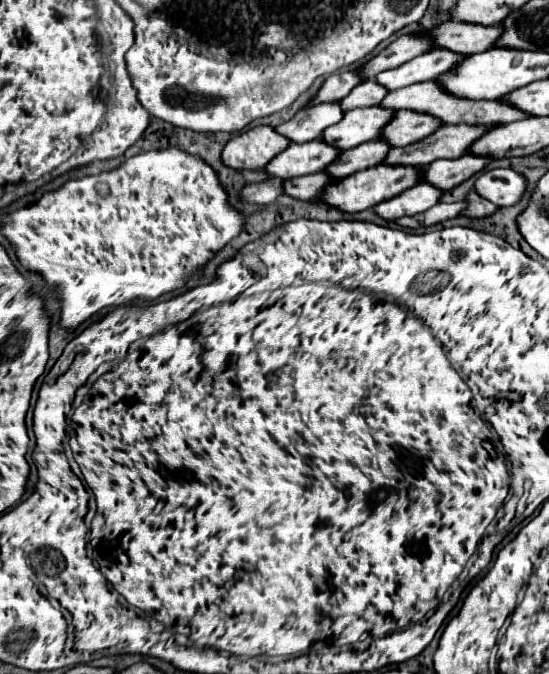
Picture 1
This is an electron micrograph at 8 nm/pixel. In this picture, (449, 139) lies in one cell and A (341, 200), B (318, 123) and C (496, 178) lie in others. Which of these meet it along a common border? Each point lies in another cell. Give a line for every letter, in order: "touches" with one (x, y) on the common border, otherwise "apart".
A: touches (400, 165)
B: apart
C: apart

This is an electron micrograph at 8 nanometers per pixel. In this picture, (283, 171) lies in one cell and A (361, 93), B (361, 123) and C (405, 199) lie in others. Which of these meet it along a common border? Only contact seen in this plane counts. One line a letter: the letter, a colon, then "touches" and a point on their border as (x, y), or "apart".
A: apart
B: touches (330, 145)
C: apart

